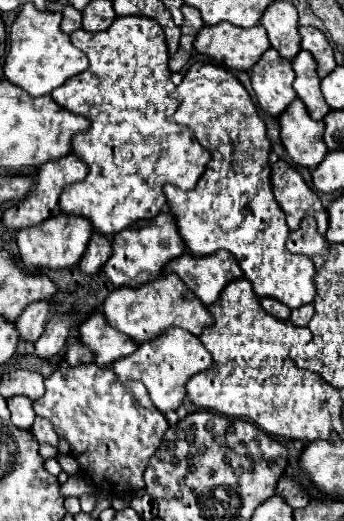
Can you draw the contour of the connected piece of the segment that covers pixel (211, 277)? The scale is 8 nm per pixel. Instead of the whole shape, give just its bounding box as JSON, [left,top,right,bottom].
[166,251,244,307]

